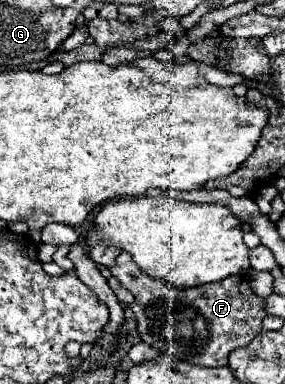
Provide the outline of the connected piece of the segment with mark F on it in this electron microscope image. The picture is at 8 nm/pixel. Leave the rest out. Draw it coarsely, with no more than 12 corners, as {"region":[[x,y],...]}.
{"region":[[127,252],[109,270],[135,296],[141,340],[225,366],[263,330],[247,276],[175,288]]}

